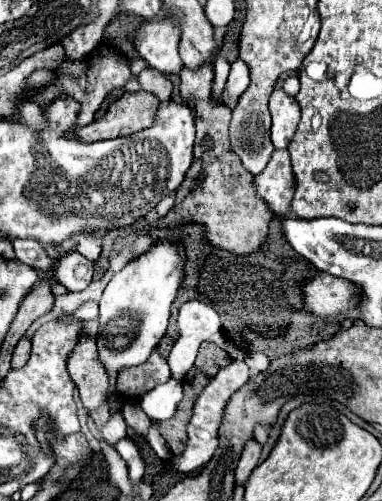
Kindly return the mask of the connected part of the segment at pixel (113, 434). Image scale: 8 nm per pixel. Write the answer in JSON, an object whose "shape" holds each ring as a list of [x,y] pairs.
{"shape":[[[116,410],[116,412],[110,416],[108,424],[102,428],[102,436],[104,436],[104,440],[106,440],[108,444],[116,444],[122,436],[126,436],[126,429],[127,425],[122,412]]]}

